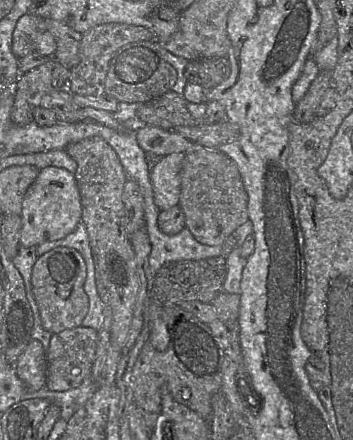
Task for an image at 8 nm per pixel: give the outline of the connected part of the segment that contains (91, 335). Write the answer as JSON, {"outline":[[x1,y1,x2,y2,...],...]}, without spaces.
{"outline":[[78,326,52,334,46,352,46,387,52,391,67,391,78,387,87,376,91,376,95,360,99,332,91,327]]}

